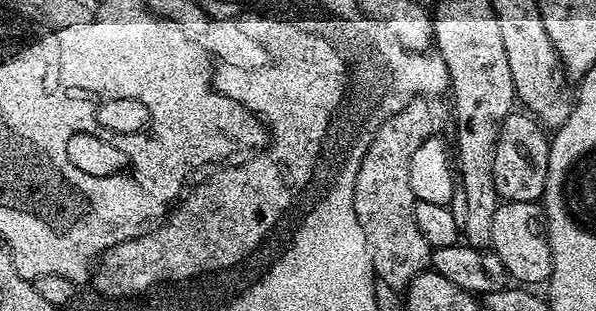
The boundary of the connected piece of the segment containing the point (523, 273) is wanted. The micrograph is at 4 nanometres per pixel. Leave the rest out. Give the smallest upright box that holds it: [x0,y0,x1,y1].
[492,202,552,285]

